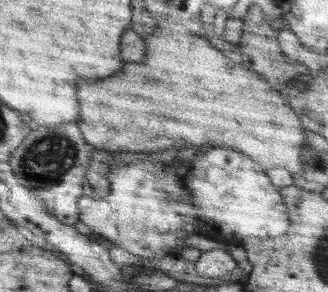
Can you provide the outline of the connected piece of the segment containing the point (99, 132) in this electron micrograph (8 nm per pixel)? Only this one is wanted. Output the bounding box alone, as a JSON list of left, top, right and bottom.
[76,21,306,173]

